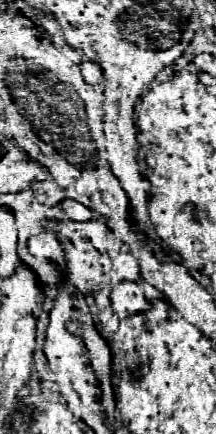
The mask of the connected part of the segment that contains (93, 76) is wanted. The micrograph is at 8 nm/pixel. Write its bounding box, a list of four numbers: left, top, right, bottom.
[78,60,102,84]

